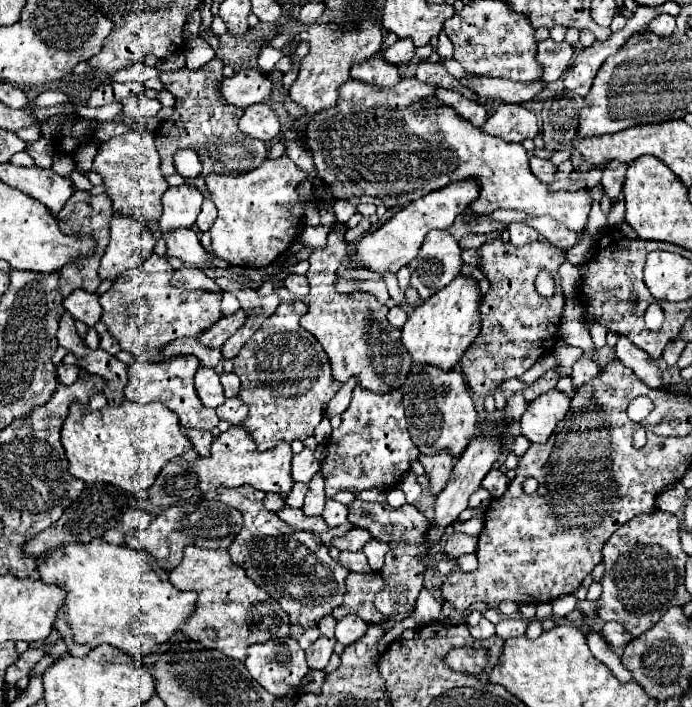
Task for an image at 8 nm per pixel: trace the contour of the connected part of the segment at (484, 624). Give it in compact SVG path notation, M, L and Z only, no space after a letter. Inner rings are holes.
M481 618L479 626L471 628L471 636L477 638L477 640L483 640L483 638L491 638L495 634L495 626L487 620L487 618Z

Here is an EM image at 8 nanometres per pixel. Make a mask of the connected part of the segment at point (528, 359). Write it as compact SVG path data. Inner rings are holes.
M491 240L479 248L481 270L487 274L491 282L491 290L481 298L481 334L469 346L471 354L461 358L461 372L469 388L477 396L489 396L497 386L507 380L521 376L529 370L537 360L543 358L545 348L549 354L549 342L535 338L535 334L557 334L561 324L561 314L565 306L565 296L559 284L559 266L565 260L565 252L547 242L533 242L529 246L511 246L501 240ZM539 272L549 272L555 280L553 296L539 296L535 290L535 278Z

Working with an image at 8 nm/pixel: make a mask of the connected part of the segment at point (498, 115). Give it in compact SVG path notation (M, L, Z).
M499 104L499 108L489 114L481 130L505 142L521 142L525 138L533 138L539 132L539 124L537 116L525 106Z

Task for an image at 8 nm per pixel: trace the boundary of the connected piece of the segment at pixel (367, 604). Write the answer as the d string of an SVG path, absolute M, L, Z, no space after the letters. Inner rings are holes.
M369 572L369 574L349 574L345 580L347 592L343 598L343 604L339 608L333 610L333 616L339 620L345 614L353 612L357 616L361 616L367 624L381 624L385 630L393 624L391 618L387 618L385 614L377 612L373 600L375 594L381 592L383 588L383 578L381 572Z

